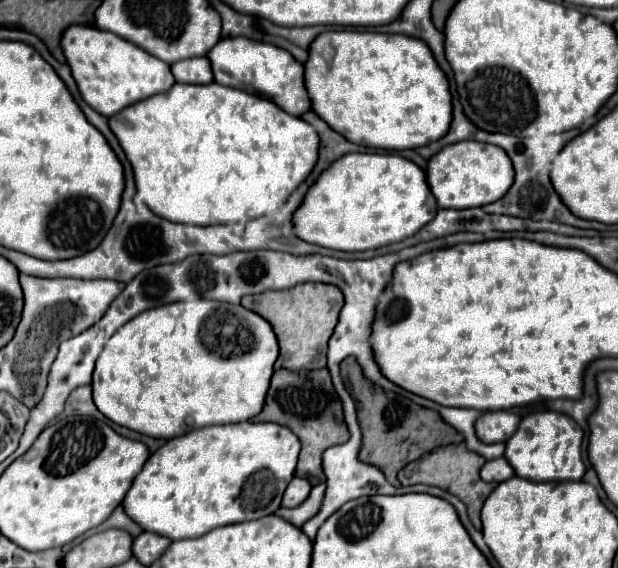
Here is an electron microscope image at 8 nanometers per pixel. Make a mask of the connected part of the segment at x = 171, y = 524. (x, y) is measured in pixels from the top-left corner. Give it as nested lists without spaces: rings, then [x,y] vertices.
[[[245,421],[245,423],[233,423],[233,425],[201,427],[201,429],[195,429],[195,431],[187,433],[187,435],[173,437],[173,439],[169,439],[163,447],[159,447],[159,449],[147,459],[147,463],[143,465],[143,469],[139,471],[139,475],[133,479],[133,485],[131,485],[131,489],[127,491],[127,495],[125,495],[125,499],[123,499],[121,505],[123,505],[125,513],[127,513],[143,531],[151,531],[151,533],[169,537],[171,541],[201,537],[201,535],[209,533],[209,531],[215,529],[215,527],[223,527],[223,525],[231,525],[231,523],[243,523],[243,521],[251,521],[251,519],[261,519],[261,517],[273,515],[273,513],[281,507],[283,491],[285,491],[287,483],[293,479],[293,473],[295,473],[299,449],[301,449],[301,443],[299,443],[299,439],[295,437],[295,433],[293,433],[291,429],[287,429],[287,427],[283,427],[283,425],[277,425],[277,423],[249,423],[249,421]]]

